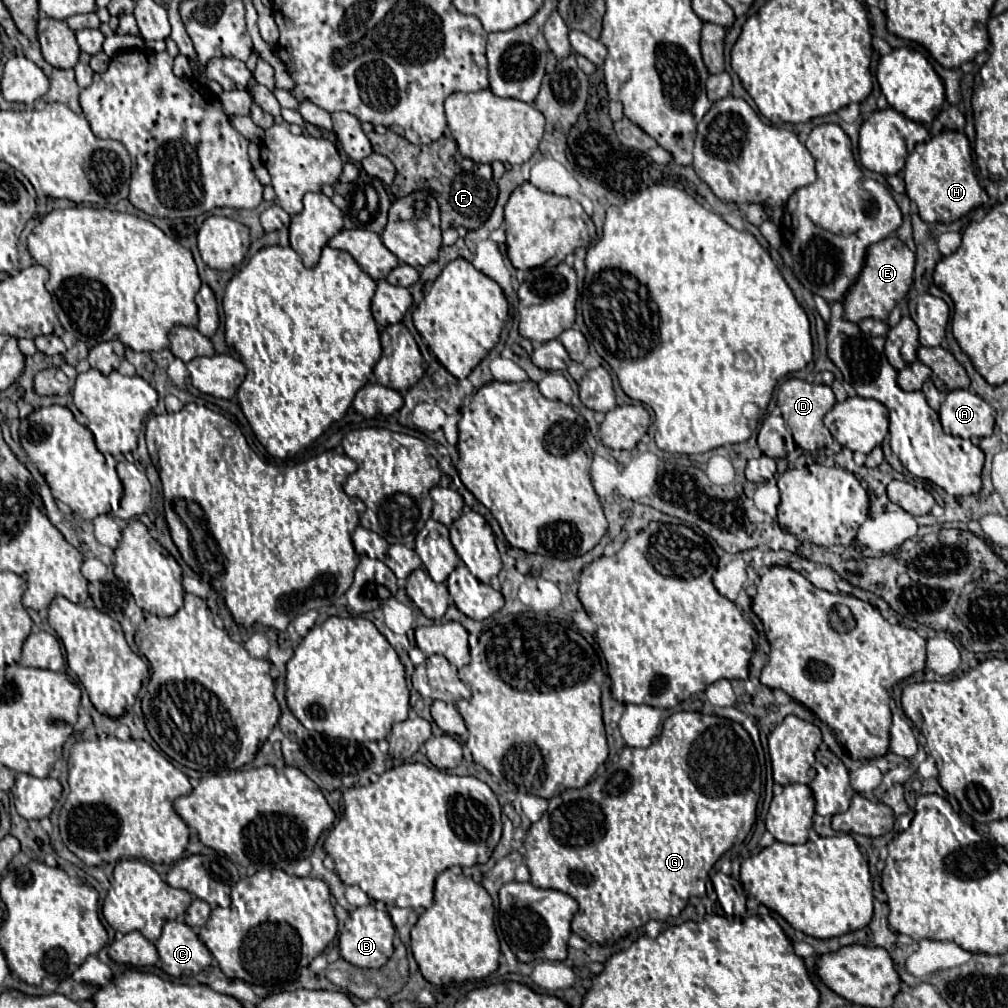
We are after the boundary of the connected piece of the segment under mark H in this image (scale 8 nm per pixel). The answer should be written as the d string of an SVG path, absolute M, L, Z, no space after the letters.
M947 131L917 145L917 149L907 157L903 179L907 197L917 203L919 217L925 223L953 223L971 209L987 203L987 193L973 171L971 147L965 133Z

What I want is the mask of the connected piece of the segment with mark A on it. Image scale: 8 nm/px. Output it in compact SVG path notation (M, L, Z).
M957 389L951 391L939 409L943 431L963 439L989 437L995 427L993 409L979 395Z

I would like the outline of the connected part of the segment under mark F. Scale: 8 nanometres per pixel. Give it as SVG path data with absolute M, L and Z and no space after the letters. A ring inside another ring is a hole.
M373 131L369 133L369 141L373 151L385 155L397 169L391 193L395 197L405 197L413 191L431 193L441 207L441 229L465 227L467 231L473 231L489 219L497 201L497 183L493 181L491 165L481 165L461 157L461 153L457 153L457 143L451 137L441 137L441 143L413 145L393 131L387 131L385 135Z

